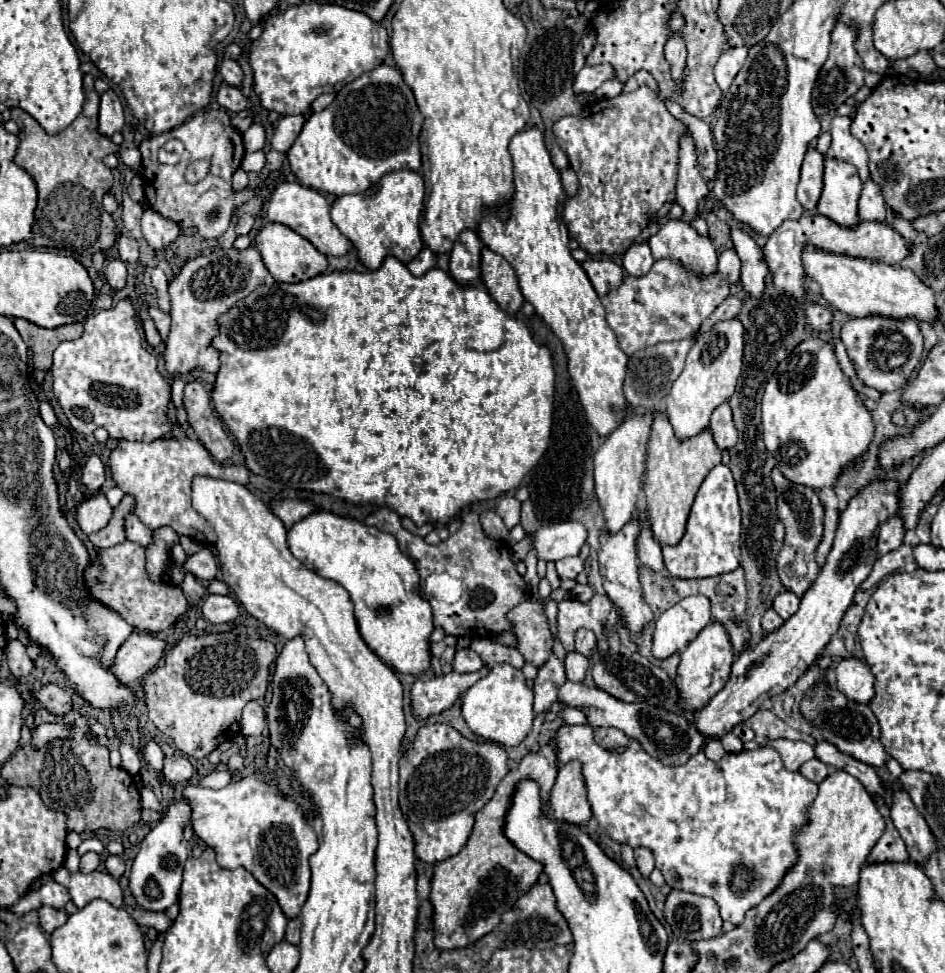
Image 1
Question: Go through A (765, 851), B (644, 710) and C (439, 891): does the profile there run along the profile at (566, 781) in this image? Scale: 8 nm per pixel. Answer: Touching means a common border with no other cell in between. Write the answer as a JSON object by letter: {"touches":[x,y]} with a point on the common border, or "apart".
{"A":{"touches":[584,780]},"B":"apart","C":{"touches":[552,784]}}

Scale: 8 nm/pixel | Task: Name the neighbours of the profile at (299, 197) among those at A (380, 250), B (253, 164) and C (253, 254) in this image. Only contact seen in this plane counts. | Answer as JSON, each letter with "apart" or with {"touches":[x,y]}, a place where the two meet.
{"A":{"touches":[339,229]},"B":"apart","C":"apart"}

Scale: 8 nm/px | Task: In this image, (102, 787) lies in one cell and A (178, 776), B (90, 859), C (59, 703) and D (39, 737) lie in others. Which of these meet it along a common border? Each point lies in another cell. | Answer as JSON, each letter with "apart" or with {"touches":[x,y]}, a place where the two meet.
{"A":"apart","B":"apart","C":{"touches":[53,713]},"D":{"touches":[55,739]}}

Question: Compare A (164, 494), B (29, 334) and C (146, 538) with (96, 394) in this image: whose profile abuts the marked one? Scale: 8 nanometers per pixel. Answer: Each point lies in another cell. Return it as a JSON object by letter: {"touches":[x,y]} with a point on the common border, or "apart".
{"A":{"touches":[143,441]},"B":{"touches":[65,341]},"C":"apart"}

